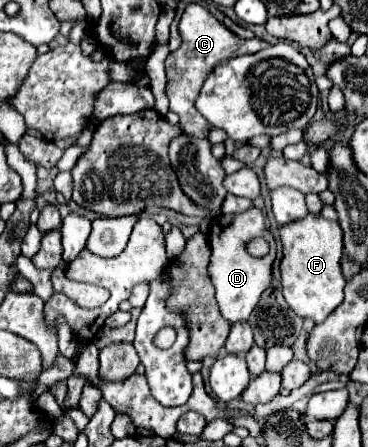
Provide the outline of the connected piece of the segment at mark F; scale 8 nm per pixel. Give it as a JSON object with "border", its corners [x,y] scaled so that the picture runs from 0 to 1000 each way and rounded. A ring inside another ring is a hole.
{"border":[[[840,479],[823,492],[764,510],[769,582],[764,582],[764,640],[774,676],[818,711],[878,720],[927,676],[938,622],[927,609],[932,573],[932,519],[916,497],[883,492],[878,483]]]}

